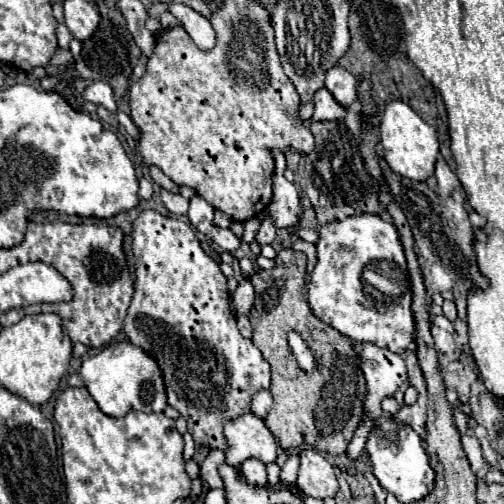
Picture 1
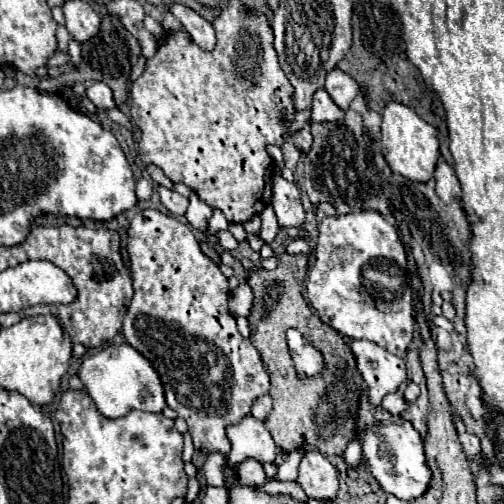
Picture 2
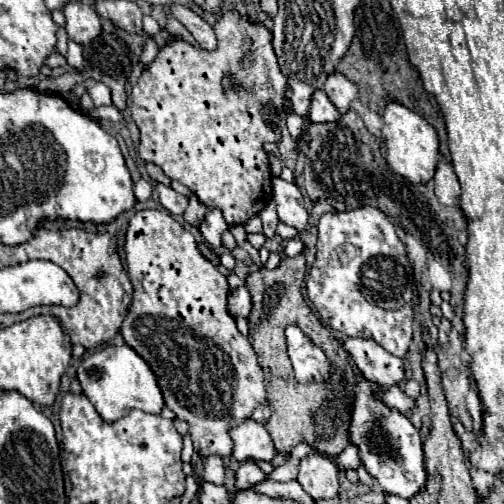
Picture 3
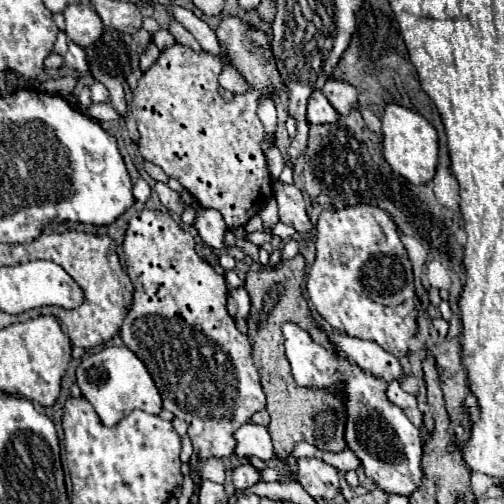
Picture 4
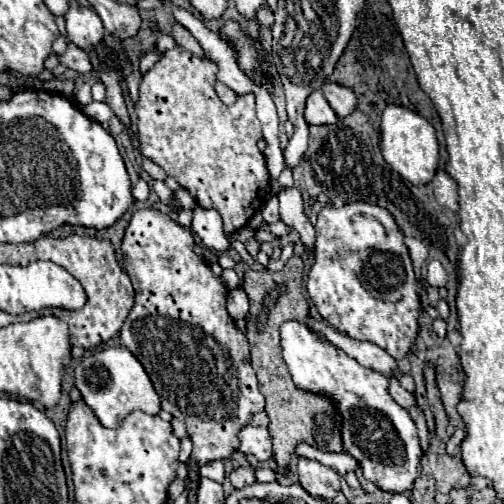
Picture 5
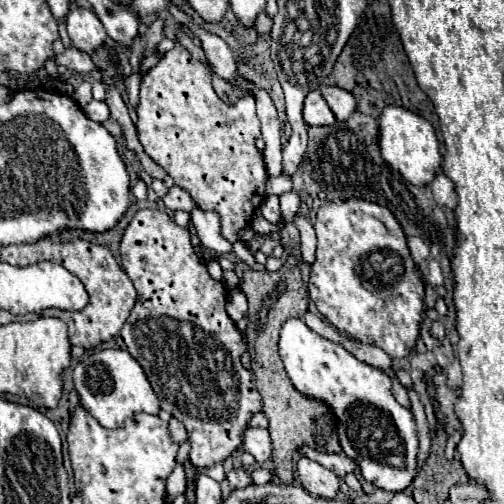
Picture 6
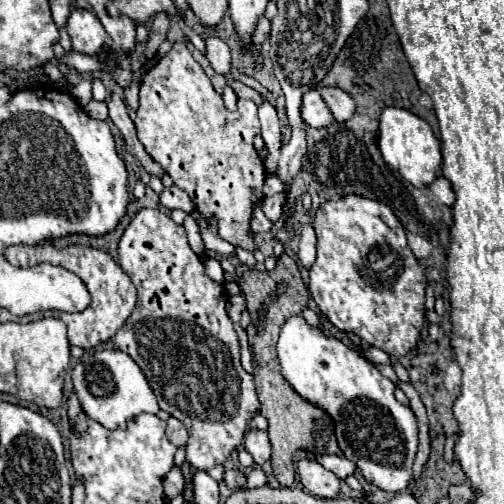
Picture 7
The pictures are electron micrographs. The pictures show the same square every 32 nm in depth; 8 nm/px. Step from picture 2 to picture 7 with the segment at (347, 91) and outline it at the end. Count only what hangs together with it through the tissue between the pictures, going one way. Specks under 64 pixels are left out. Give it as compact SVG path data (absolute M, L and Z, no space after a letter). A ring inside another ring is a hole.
M320 88L320 94L336 122L344 122L354 116L354 100L346 92L340 92L340 88Z

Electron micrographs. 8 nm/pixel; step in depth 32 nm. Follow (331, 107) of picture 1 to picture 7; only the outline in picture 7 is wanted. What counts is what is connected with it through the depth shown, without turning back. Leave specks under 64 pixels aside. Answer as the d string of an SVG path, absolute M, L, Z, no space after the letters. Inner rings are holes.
M310 90L310 92L304 94L300 116L312 128L326 128L328 124L334 122L332 114L328 112L328 106L324 104L324 100L322 100L318 90Z

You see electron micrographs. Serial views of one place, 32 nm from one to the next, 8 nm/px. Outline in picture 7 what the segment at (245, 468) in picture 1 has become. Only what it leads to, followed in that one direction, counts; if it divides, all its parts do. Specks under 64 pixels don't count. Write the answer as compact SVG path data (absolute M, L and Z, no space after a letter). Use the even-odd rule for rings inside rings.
M226 470L224 472L224 484L230 488L230 486L238 486L242 488L246 484L246 476L240 472L240 470Z

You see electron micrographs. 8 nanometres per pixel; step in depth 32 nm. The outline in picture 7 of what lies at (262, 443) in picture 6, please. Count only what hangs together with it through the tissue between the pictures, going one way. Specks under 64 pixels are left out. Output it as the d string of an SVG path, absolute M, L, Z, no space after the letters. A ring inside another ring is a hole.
M250 430L244 440L244 446L252 454L252 458L258 466L262 466L266 460L270 460L270 440L268 440L266 432Z

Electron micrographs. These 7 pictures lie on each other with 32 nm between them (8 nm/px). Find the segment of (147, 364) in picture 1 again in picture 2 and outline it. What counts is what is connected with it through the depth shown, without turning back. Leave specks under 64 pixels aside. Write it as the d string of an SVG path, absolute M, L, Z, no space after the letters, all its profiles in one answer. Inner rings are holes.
M130 344L106 346L104 350L86 356L78 370L78 378L82 380L84 390L96 404L98 412L110 420L122 418L130 410L144 410L158 414L166 406L164 390L160 378L156 376L156 370L152 368L150 360L140 356L140 352L136 352L136 348L132 348Z

